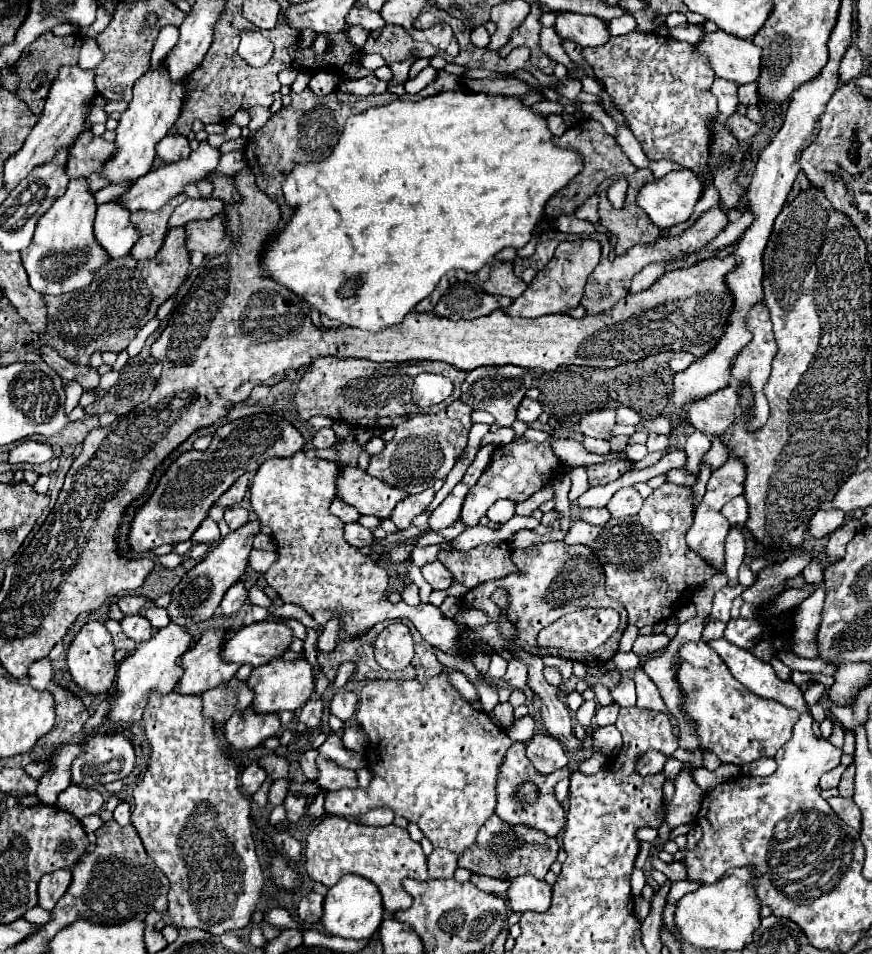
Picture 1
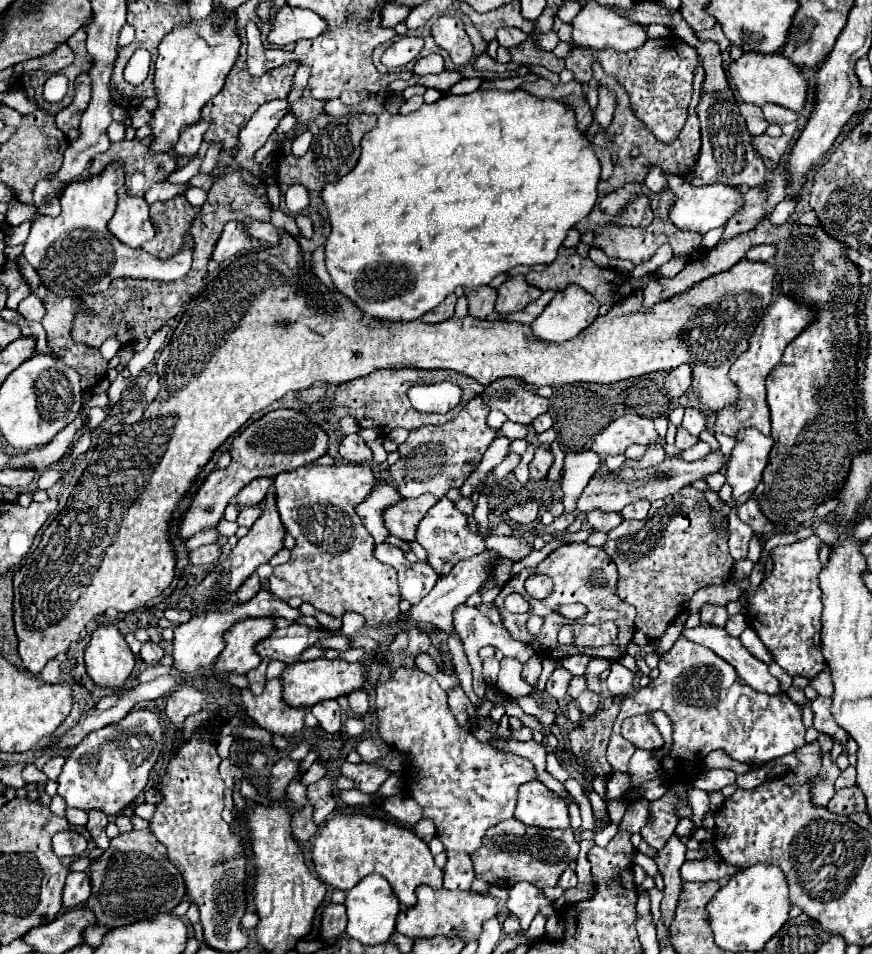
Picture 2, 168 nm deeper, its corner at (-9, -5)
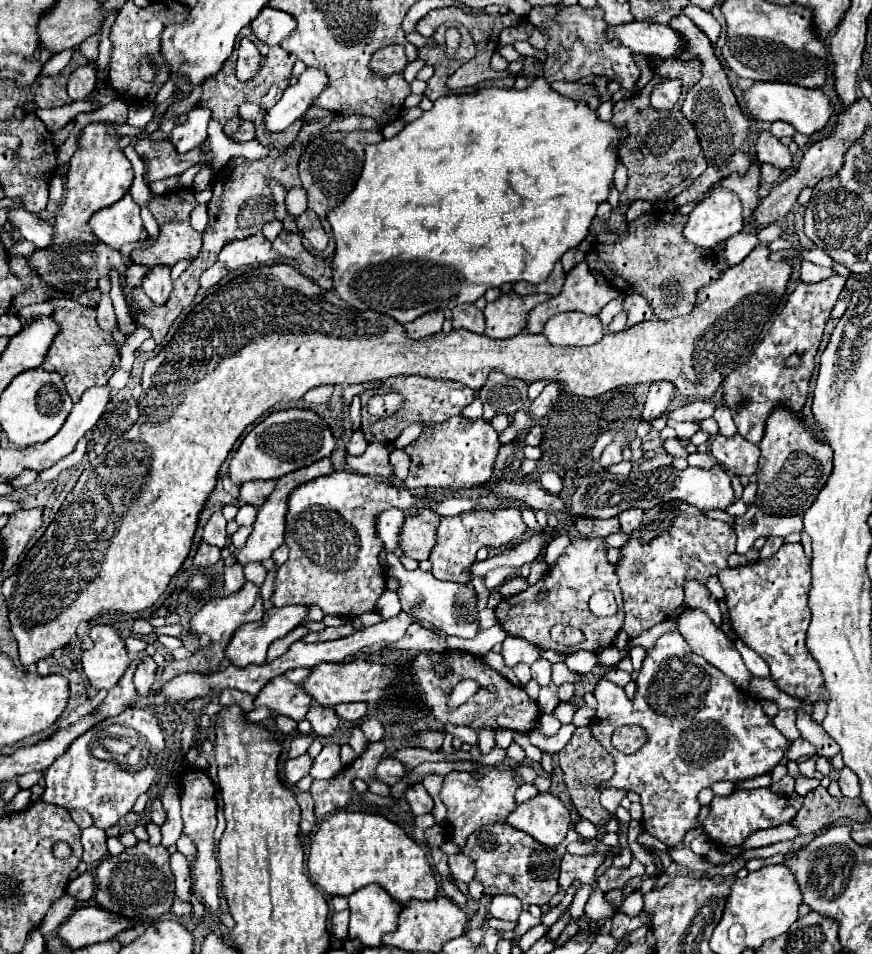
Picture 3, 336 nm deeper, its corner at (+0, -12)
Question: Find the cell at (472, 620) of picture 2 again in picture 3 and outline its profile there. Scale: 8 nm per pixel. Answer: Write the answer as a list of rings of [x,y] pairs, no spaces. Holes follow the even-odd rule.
[[[389,551],[381,553],[381,565],[385,571],[399,579],[401,587],[397,591],[403,611],[407,611],[415,621],[427,621],[445,635],[457,635],[457,637],[475,637],[477,635],[477,593],[473,585],[463,583],[451,583],[451,581],[439,581],[431,573],[425,573],[421,569],[407,571],[403,563]]]

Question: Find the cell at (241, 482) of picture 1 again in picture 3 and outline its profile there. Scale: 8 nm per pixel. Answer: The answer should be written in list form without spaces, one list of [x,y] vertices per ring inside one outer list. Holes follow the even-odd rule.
[[[273,479],[271,481],[247,481],[241,485],[241,501],[253,507],[261,507],[273,489],[275,489]]]

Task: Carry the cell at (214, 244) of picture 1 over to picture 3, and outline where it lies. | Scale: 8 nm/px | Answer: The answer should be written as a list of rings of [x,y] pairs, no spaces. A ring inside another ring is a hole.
[[[263,233],[247,237],[243,241],[231,241],[219,253],[219,261],[225,263],[227,269],[239,269],[253,263],[271,265],[279,259],[281,255],[273,251],[271,243],[263,237]]]

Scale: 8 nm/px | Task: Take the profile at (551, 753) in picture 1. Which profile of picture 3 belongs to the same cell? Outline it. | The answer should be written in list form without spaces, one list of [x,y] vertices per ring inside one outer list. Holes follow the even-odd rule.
[[[599,851],[589,856],[575,856],[566,852],[561,860],[559,885],[563,889],[569,889],[569,885],[576,879],[582,881],[582,884],[592,885],[595,882],[597,867],[605,861],[605,853],[607,851]]]

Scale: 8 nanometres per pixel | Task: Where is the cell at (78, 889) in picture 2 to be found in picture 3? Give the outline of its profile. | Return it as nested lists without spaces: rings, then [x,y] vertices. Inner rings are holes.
[[[89,871],[81,873],[77,879],[69,881],[67,885],[67,893],[73,895],[77,901],[85,903],[89,901],[93,895],[95,895],[95,881],[93,881],[93,875]]]

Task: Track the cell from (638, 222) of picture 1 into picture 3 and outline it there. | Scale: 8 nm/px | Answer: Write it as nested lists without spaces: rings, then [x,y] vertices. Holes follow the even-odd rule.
[[[677,213],[635,219],[615,245],[595,245],[587,253],[587,265],[601,271],[615,289],[643,295],[651,305],[653,315],[661,321],[687,315],[695,307],[697,291],[719,279],[719,269],[715,267],[717,255],[713,249],[699,249],[683,237],[685,223],[687,215]]]

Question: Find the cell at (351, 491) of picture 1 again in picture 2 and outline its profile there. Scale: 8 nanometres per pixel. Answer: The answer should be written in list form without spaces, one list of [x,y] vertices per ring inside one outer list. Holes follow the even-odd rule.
[[[420,496],[420,498],[402,498],[396,504],[388,506],[382,514],[384,526],[390,534],[412,542],[416,534],[418,522],[424,518],[424,514],[438,502],[436,496]]]

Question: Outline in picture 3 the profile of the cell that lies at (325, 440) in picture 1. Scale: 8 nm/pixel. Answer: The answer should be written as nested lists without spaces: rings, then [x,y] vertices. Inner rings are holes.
[[[367,447],[367,451],[359,457],[347,457],[347,465],[365,475],[379,475],[385,479],[393,477],[393,467],[389,465],[389,451],[387,447]]]

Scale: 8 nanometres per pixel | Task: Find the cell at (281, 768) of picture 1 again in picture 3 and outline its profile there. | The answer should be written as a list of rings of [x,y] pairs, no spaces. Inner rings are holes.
[[[301,735],[297,739],[291,741],[291,749],[289,749],[289,757],[299,757],[303,753],[307,753],[309,745],[313,743],[313,737],[311,735]]]

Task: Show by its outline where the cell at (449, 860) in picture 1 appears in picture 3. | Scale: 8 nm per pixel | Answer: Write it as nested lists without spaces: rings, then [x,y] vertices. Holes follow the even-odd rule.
[[[459,853],[459,855],[451,855],[449,857],[449,867],[451,867],[451,873],[457,881],[463,881],[463,883],[471,883],[471,879],[475,877],[475,865],[471,863],[471,859],[467,859],[467,855]]]

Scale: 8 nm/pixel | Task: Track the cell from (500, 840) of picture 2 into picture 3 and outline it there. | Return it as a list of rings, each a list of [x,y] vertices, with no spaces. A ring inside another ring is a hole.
[[[491,823],[481,827],[471,837],[467,837],[467,845],[463,853],[475,861],[477,875],[475,879],[483,883],[485,895],[509,893],[521,899],[523,905],[543,905],[549,903],[559,891],[559,855],[555,849],[541,845],[531,835],[511,827],[509,823]]]

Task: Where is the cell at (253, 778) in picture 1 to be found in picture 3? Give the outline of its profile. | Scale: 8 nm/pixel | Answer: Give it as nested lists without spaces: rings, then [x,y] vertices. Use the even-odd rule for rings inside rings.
[[[305,753],[301,757],[295,757],[295,759],[289,759],[285,763],[285,781],[289,787],[293,787],[301,777],[309,775],[309,769],[311,769],[311,763],[313,759]]]

